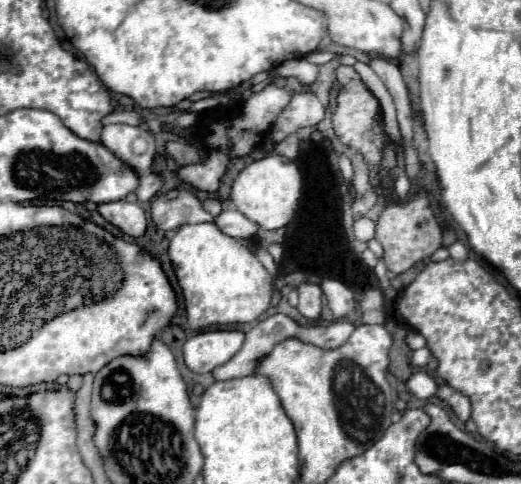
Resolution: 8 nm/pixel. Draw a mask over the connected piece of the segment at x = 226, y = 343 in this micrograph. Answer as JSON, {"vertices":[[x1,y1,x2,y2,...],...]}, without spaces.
{"vertices":[[216,330,200,332,186,340,184,344,184,362,192,372,204,374,222,366,238,350,240,330]]}

